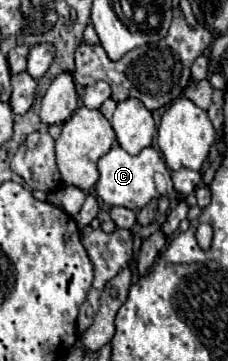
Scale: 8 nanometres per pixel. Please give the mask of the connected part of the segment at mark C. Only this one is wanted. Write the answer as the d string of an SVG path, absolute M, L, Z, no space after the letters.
M114 145L100 161L98 161L100 179L96 183L96 195L108 207L126 207L126 209L142 209L150 203L150 199L158 199L162 195L173 195L174 188L171 180L171 171L167 169L162 155L146 147L138 155L128 155L120 145Z

